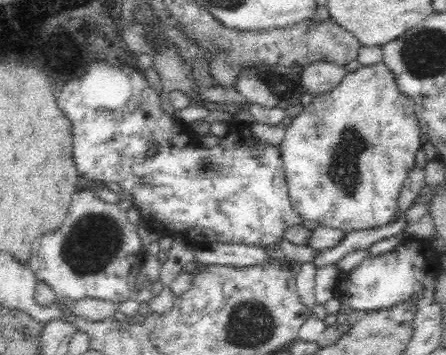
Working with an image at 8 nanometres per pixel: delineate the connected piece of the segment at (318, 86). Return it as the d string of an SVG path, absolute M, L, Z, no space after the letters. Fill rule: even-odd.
M316 61L301 69L300 84L315 97L334 89L344 79L345 74L344 66Z

